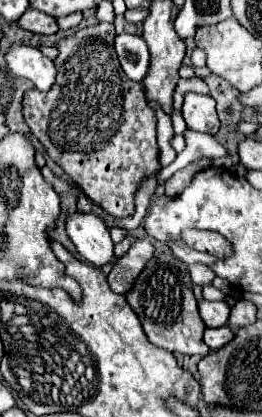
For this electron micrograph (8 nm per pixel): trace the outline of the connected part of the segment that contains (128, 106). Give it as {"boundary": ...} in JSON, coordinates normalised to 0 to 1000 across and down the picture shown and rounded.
{"boundary":[[[385,48],[347,67],[294,72],[271,86],[233,91],[210,110],[225,120],[210,149],[218,192],[179,221],[118,211],[88,230],[88,278],[118,317],[164,341],[179,369],[248,408],[248,417],[324,456],[324,465],[385,489],[424,518],[477,523],[515,508],[515,460],[538,451],[546,427],[615,408],[607,350],[599,350],[599,278],[569,259],[546,206],[515,201],[462,168],[447,129],[431,120],[439,67],[431,53]]]}

